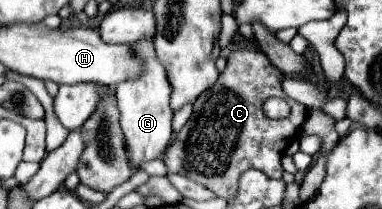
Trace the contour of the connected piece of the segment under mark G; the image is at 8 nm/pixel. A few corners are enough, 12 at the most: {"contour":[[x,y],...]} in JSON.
{"contour":[[153,42],[133,44],[145,76],[119,84],[129,162],[171,144],[171,86]]}

